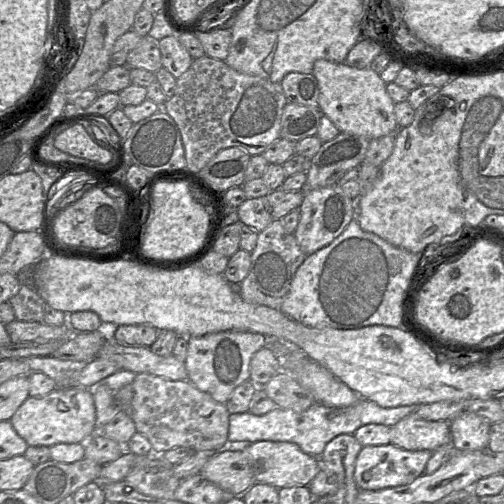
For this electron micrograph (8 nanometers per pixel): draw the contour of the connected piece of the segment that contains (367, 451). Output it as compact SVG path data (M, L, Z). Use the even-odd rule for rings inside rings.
M392 443L386 445L362 446L354 469L354 480L359 490L381 490L408 484L425 472L432 456L429 450L405 450Z

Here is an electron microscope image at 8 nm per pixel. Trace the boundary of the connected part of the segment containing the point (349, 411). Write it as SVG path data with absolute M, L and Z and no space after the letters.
M361 398L347 407L327 407L315 403L304 412L275 407L270 412L257 416L250 412L230 414L228 443L258 441L289 442L297 445L303 452L316 457L322 455L328 442L341 434L354 434L366 424L383 424L392 427L402 418L415 412L420 405L381 407L373 401Z

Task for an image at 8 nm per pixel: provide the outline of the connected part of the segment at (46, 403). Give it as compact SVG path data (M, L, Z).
M56 388L45 396L29 396L10 418L18 435L28 446L51 447L60 443L84 444L96 431L96 412L91 389Z

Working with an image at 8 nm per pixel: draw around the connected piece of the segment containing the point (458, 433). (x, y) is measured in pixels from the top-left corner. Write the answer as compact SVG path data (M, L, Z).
M464 411L450 420L449 425L456 452L487 449L491 423L484 417Z

